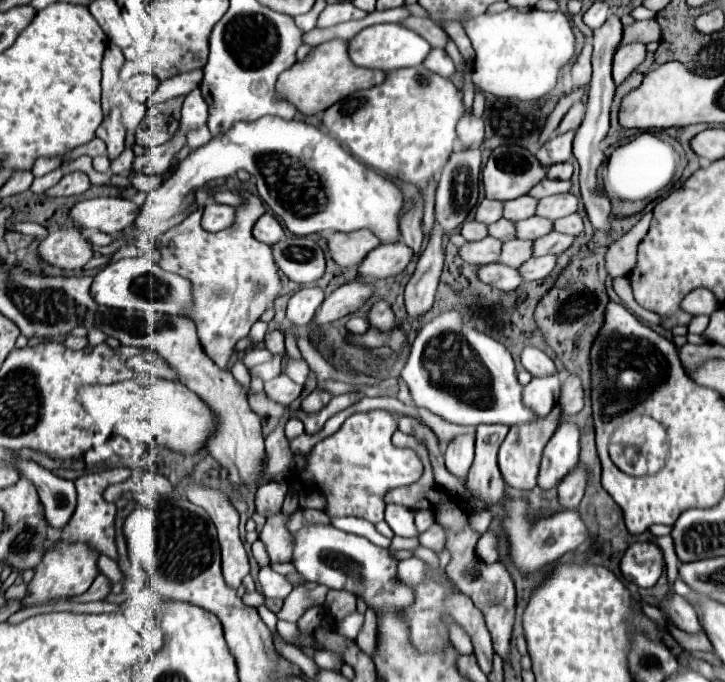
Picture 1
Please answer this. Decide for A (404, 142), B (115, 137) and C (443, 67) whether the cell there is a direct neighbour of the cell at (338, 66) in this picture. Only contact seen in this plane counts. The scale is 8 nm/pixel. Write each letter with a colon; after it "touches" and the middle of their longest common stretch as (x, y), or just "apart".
A: touches (353, 92)
B: apart
C: apart

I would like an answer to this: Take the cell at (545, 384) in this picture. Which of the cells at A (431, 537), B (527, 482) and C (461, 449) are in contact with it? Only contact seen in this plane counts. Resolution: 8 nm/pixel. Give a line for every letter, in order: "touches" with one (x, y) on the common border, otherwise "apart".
A: apart
B: touches (548, 413)
C: apart

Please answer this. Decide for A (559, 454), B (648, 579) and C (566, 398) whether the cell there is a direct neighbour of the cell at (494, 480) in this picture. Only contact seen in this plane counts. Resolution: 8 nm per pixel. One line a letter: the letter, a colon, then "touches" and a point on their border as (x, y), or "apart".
A: apart
B: apart
C: apart

